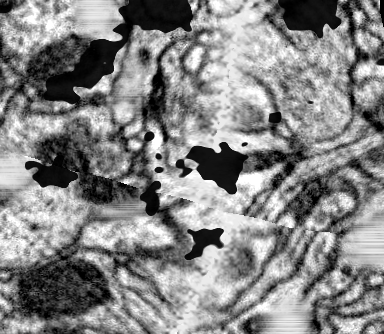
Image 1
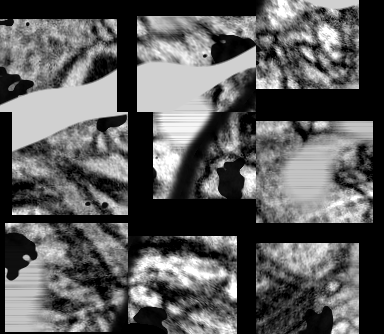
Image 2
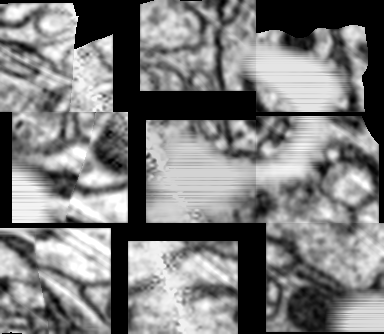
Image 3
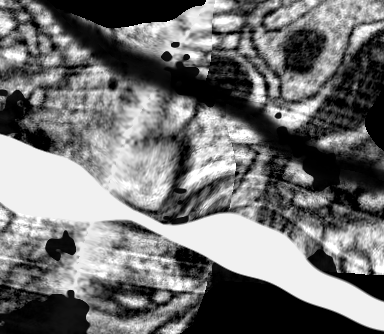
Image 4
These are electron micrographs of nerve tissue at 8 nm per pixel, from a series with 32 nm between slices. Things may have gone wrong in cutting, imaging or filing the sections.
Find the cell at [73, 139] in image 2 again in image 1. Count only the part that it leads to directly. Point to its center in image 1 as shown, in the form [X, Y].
[301, 57]

